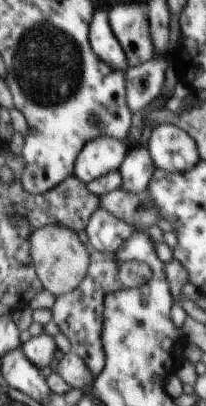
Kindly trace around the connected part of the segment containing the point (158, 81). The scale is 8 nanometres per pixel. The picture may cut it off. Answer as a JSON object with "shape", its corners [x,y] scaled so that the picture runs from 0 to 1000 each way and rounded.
{"shape":[[[816,140],[738,145],[665,165],[631,165],[607,185],[612,259],[631,278],[655,281],[748,249],[796,214],[796,180]]]}

